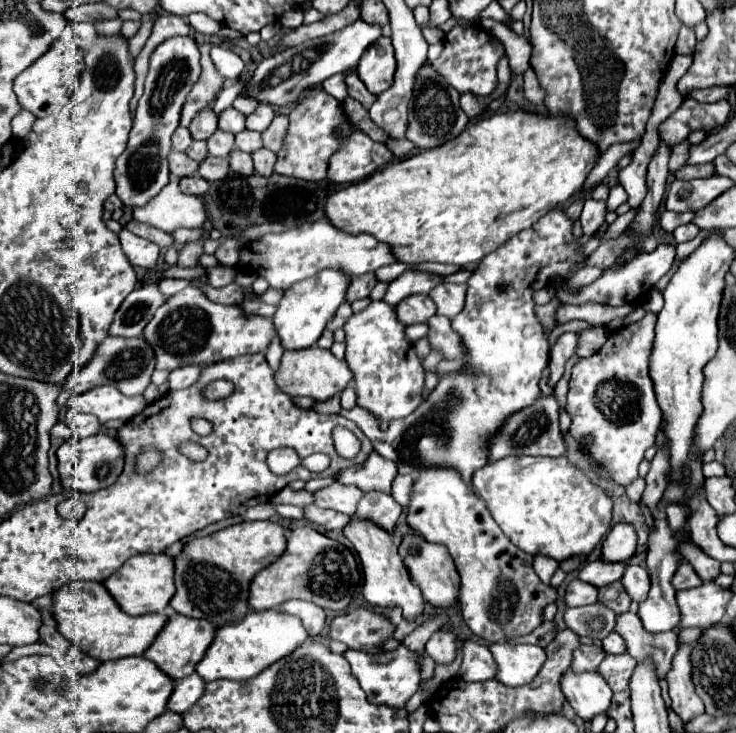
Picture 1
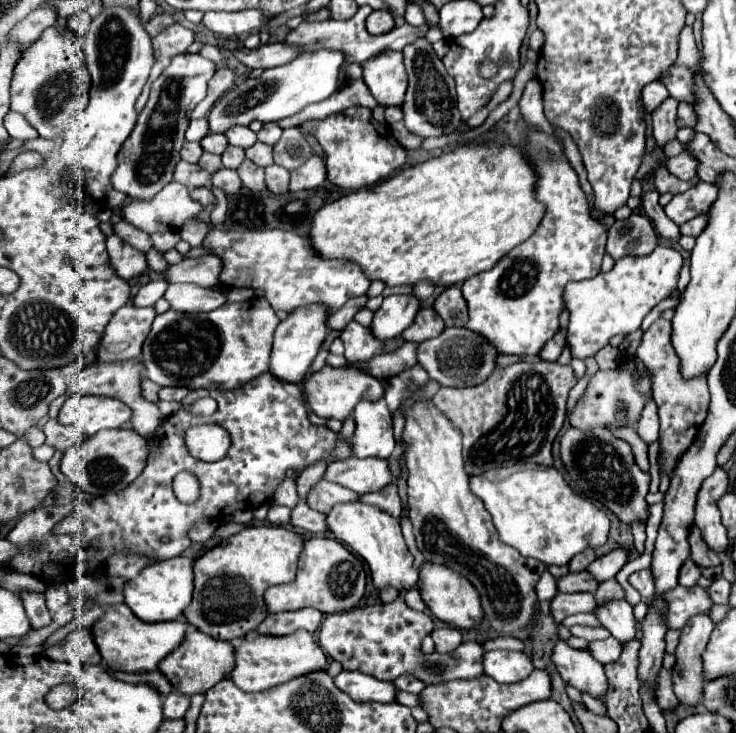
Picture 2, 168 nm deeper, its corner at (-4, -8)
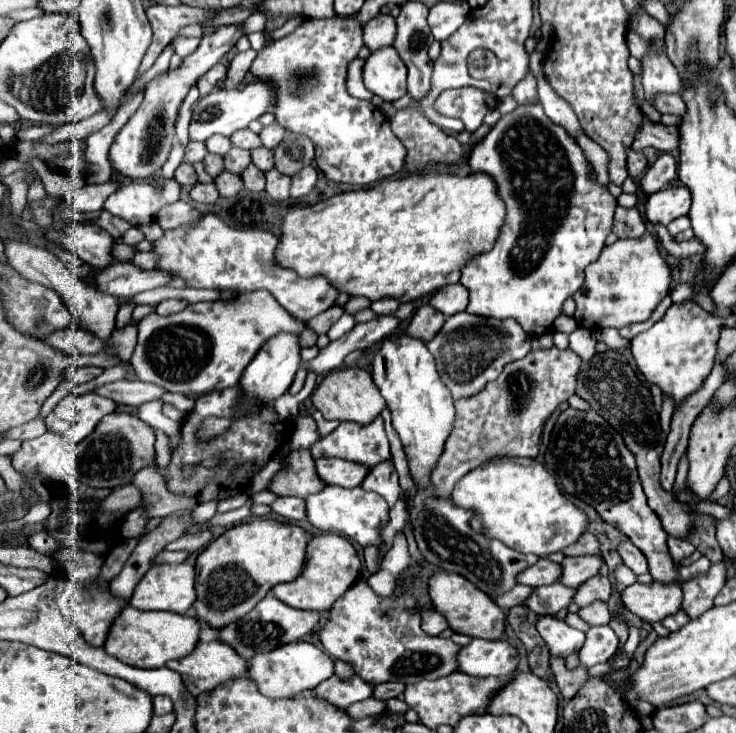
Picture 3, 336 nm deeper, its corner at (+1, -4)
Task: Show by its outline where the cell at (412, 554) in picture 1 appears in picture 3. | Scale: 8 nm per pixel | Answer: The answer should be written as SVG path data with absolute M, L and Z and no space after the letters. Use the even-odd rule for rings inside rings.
M439 571L429 579L429 597L433 601L433 609L441 613L449 627L455 633L463 633L469 637L481 637L481 639L501 639L503 637L503 611L499 605L495 605L483 591L477 591L473 583L469 583L465 577L457 573L445 573Z

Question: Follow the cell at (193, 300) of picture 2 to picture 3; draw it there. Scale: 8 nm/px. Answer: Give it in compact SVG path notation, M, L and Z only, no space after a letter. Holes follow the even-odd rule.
M167 299L167 301L161 301L157 305L157 313L159 315L171 315L171 313L177 313L177 311L183 311L189 303L185 299Z

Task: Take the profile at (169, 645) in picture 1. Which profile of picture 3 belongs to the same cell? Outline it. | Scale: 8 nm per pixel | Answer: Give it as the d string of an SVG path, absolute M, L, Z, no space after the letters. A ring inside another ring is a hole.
M199 641L195 645L195 649L191 651L191 655L175 659L175 661L169 661L167 667L181 675L187 693L193 695L193 697L197 697L201 693L207 693L213 687L217 687L217 685L233 679L233 677L245 677L247 675L247 661L241 659L233 651L233 647L229 647L227 643L221 643L221 641L207 641L207 643Z

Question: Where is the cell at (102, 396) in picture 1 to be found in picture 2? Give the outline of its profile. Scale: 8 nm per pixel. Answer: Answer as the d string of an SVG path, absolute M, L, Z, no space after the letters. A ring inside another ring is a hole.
M74 395L62 405L58 421L62 425L74 425L90 437L102 429L122 427L130 415L130 407L118 399L102 395Z

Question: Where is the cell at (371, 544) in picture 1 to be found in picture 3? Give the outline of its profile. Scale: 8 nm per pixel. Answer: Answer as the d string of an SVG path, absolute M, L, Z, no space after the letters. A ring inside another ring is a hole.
M327 485L325 491L311 495L311 499L305 503L307 503L307 519L313 527L327 533L339 533L339 535L351 537L351 541L359 543L361 547L367 547L367 545L381 547L381 541L383 541L381 531L383 531L383 525L389 523L389 505L385 503L385 499L381 499L381 495L361 491L361 487L345 489L337 485Z

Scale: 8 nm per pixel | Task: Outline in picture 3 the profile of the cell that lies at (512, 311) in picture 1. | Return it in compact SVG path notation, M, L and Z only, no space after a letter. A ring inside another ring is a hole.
M539 103L521 105L513 113L503 115L483 143L471 151L469 165L473 171L489 173L497 181L499 195L507 205L507 221L501 227L495 247L485 255L473 257L461 269L459 283L469 291L469 305L465 311L499 321L515 319L529 335L547 333L561 315L563 301L583 285L585 267L599 259L605 239L611 233L617 201L597 181L587 179L587 161L581 147L577 147L563 127L551 123Z

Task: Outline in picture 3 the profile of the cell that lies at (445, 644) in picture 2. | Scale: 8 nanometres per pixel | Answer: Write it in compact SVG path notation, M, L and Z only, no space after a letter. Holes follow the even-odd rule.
M421 611L423 615L423 631L427 635L439 635L443 629L447 629L447 621L443 615L439 615L437 611Z

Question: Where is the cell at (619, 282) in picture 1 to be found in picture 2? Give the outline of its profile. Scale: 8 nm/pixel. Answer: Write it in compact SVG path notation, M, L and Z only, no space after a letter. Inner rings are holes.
M658 245L650 255L628 255L626 259L618 259L608 273L598 273L594 279L570 283L564 299L566 309L570 311L568 343L572 347L572 357L586 359L596 355L610 341L610 337L630 335L636 331L646 313L676 291L682 261L684 259L676 249Z

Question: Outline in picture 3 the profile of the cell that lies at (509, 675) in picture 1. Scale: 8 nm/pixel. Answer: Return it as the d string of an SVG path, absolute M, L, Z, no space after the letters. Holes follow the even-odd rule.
M473 639L459 653L459 671L465 671L467 675L501 677L517 671L517 665L519 665L519 653L507 641Z

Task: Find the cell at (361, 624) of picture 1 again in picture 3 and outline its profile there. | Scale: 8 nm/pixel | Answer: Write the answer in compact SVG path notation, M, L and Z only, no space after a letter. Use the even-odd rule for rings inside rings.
M357 581L331 607L327 623L319 631L319 639L331 657L349 663L353 667L355 675L359 675L361 679L365 679L367 683L373 683L373 685L385 683L385 681L401 681L401 683L409 685L409 683L417 683L423 679L439 679L439 677L455 673L459 667L457 655L459 655L461 647L455 645L451 639L427 635L421 629L421 615L415 611L417 607L419 607L419 603L411 593L379 597L371 591L371 587L365 581Z

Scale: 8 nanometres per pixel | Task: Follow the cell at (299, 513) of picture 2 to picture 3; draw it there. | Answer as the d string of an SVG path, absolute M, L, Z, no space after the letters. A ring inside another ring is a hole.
M279 497L277 501L273 501L271 509L287 521L301 521L307 515L305 501L297 499L297 497Z

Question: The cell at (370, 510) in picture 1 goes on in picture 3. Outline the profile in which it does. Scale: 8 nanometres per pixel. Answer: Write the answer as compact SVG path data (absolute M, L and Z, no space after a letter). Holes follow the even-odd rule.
M391 461L379 463L377 467L371 467L369 475L363 479L361 489L365 491L375 491L379 493L389 507L393 507L399 501L399 483L397 483L397 471L393 469Z

